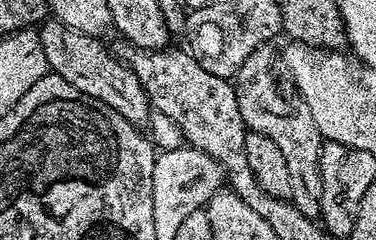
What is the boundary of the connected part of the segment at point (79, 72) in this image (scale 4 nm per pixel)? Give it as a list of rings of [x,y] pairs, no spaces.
[[[57,19],[47,20],[37,30],[36,36],[42,44],[49,72],[60,75],[64,83],[72,83],[72,87],[76,87],[76,91],[80,91],[84,96],[112,107],[133,125],[141,126],[149,122],[152,108],[140,79],[133,73],[129,64],[122,62],[121,65],[108,50],[104,49],[98,42],[101,40],[95,39],[91,34],[70,29]]]

